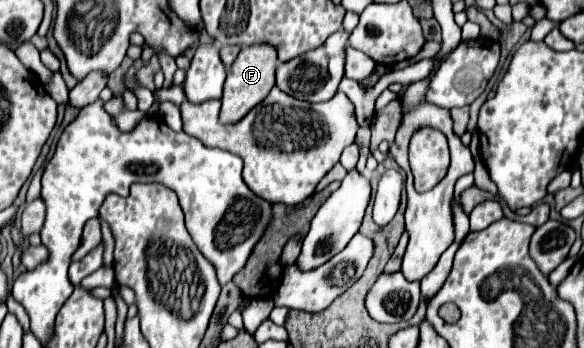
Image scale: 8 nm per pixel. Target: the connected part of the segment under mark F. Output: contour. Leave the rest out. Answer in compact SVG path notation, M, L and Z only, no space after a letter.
M253 44L241 48L239 56L227 70L227 80L223 88L223 106L221 106L221 122L233 124L241 120L253 106L257 106L275 86L275 68L277 68L277 50L271 44Z

